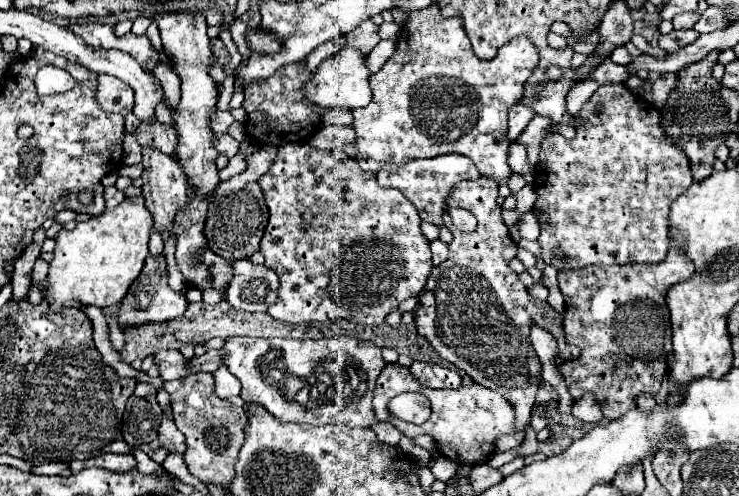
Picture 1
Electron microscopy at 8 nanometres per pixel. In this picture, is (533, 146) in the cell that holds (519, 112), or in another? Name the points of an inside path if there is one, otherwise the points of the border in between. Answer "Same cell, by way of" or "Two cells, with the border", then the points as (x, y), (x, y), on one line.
Two cells, with the border (518, 140), (523, 135), (524, 129), (526, 129), (528, 123), (535, 117), (535, 115)

